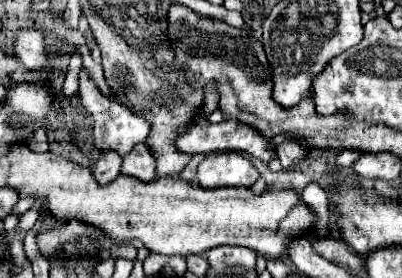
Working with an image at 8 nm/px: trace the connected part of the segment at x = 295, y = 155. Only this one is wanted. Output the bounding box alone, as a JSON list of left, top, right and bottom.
[275,141,307,169]

